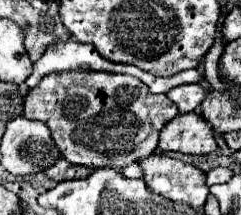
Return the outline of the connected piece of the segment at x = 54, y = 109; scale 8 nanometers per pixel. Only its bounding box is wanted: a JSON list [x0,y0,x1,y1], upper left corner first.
[23,70,179,168]

